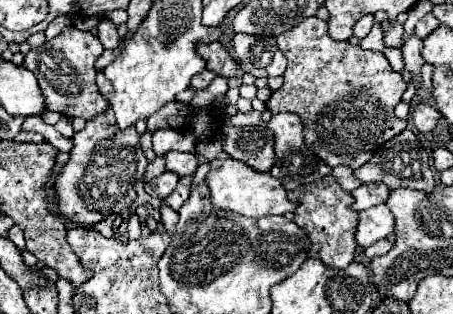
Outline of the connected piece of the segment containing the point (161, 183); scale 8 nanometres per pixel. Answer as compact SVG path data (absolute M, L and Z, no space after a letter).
M164 171L162 175L150 179L148 183L144 183L144 189L150 197L156 197L156 199L166 199L178 185L178 175L176 173L170 173L170 171Z

